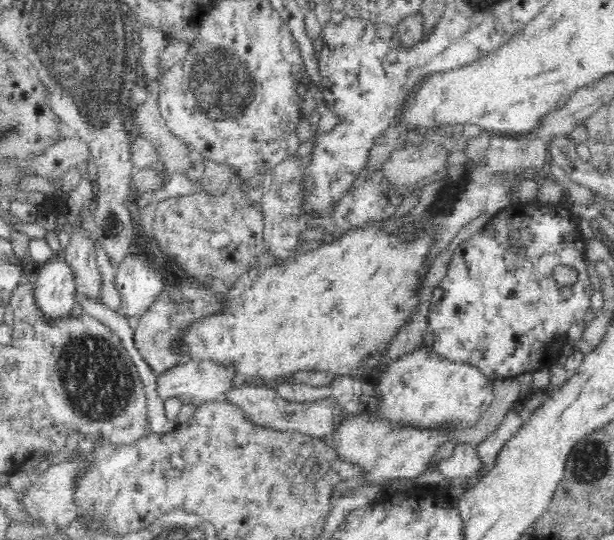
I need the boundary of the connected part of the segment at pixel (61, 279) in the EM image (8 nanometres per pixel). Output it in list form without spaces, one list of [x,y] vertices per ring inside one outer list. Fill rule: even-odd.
[[[60,254],[55,260],[51,260],[33,269],[33,281],[35,299],[40,308],[46,312],[50,320],[61,318],[61,314],[69,314],[73,306],[77,306],[77,273],[71,269],[71,265]]]

